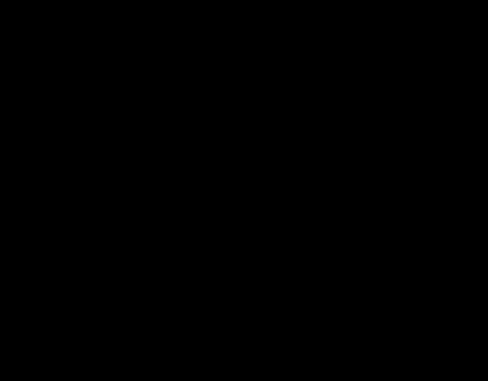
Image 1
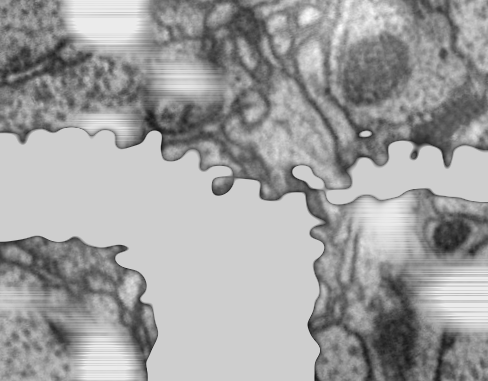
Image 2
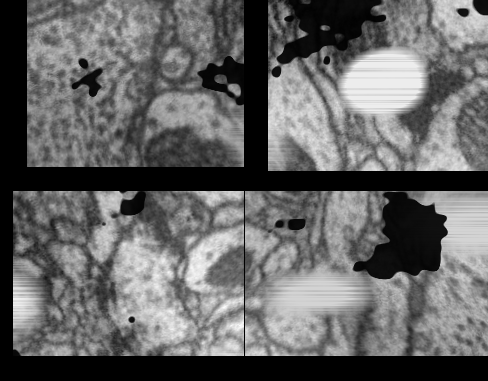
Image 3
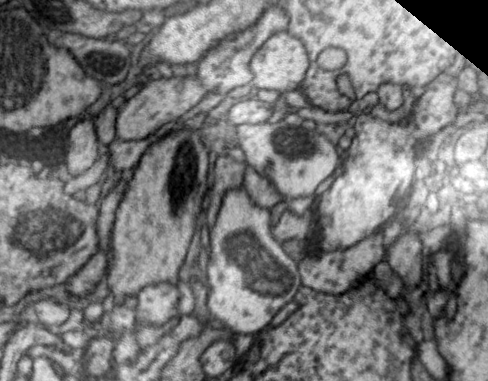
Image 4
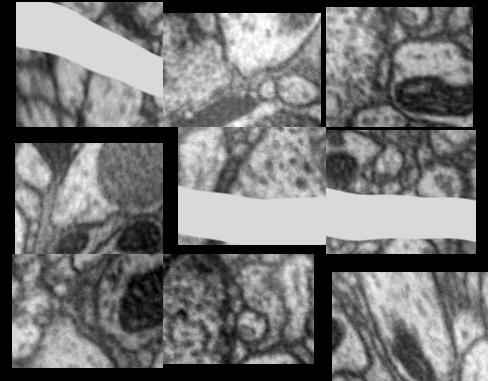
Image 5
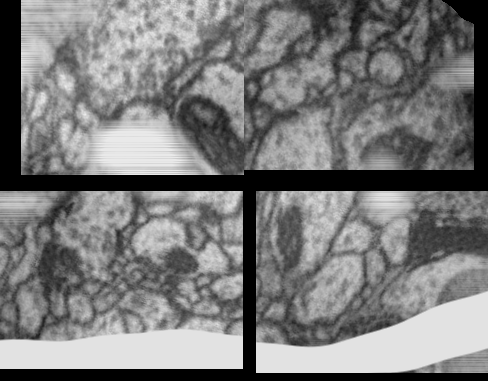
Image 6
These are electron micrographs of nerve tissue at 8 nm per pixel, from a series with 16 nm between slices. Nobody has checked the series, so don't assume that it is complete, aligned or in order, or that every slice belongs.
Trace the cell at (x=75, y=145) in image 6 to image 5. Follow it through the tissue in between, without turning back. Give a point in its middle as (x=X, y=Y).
(x=38, y=120)

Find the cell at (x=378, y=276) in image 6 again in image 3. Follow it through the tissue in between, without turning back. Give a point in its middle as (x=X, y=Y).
(x=393, y=160)

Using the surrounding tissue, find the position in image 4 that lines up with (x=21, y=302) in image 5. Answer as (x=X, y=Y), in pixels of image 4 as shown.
(x=130, y=331)

